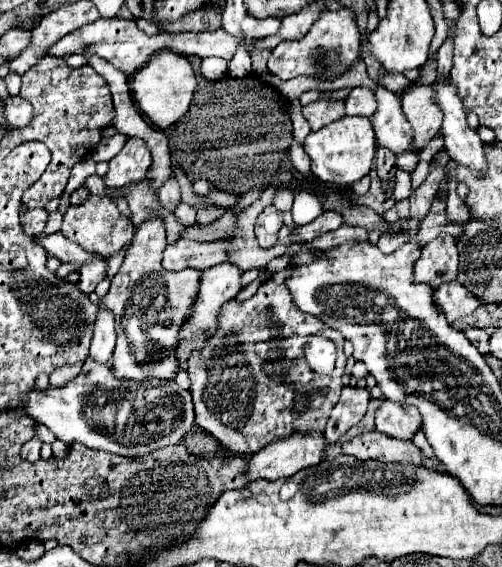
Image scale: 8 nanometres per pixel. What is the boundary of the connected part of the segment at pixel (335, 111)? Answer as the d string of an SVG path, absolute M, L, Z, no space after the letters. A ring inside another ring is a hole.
M316 100L304 106L302 114L310 122L312 130L318 130L344 114L344 100Z

